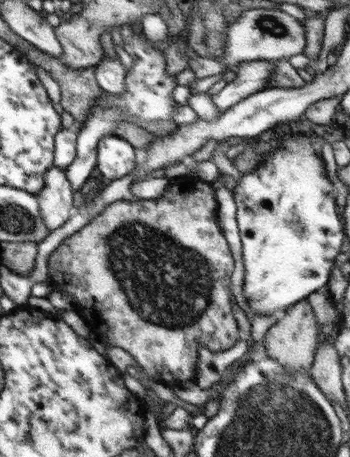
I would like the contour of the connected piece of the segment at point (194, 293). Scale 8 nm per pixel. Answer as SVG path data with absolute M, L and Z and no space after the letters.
M186 175L186 179L170 180L164 191L158 195L158 199L140 200L137 198L136 201L114 201L114 203L110 203L110 205L107 205L104 208L104 211L101 211L96 217L94 217L94 219L91 219L84 227L82 227L82 229L80 229L80 231L64 238L62 243L60 243L60 246L50 254L50 258L48 258L47 262L47 282L50 284L52 289L55 291L66 291L66 293L70 293L70 299L74 301L75 311L87 321L89 329L96 335L104 337L108 346L120 346L124 348L126 353L130 353L130 355L132 355L132 359L138 363L138 367L140 367L140 371L144 373L144 377L146 379L155 380L158 375L162 375L162 373L166 371L166 373L174 375L174 379L178 379L178 381L188 381L188 379L192 379L192 377L194 377L194 373L196 373L196 369L198 369L198 348L200 348L200 344L204 344L204 346L212 352L218 352L226 351L226 349L234 347L234 345L242 339L242 337L238 335L238 323L236 323L236 319L234 319L234 311L232 311L232 295L230 295L230 285L228 285L228 283L230 283L230 275L233 275L232 269L234 269L234 259L232 259L232 252L230 251L227 239L224 237L222 231L220 231L220 225L218 225L218 215L216 215L218 203L216 203L216 199L214 199L214 189L210 187L210 183L206 183L206 195L204 195L202 187L200 187L200 193L198 193L198 185L194 185L194 183L196 183L196 179L192 179L192 175L190 175L190 181L188 181L188 175Z

